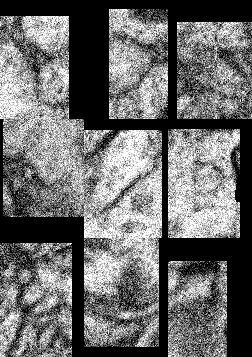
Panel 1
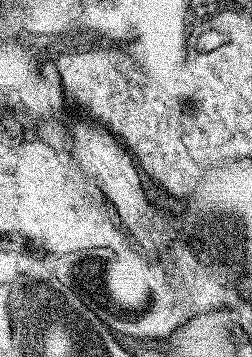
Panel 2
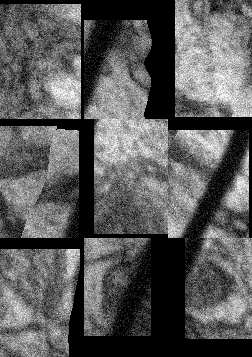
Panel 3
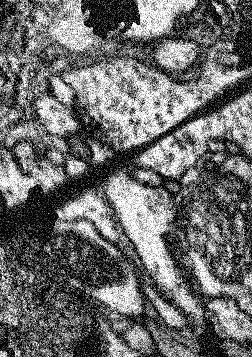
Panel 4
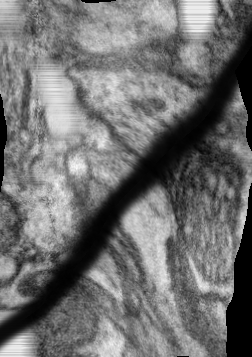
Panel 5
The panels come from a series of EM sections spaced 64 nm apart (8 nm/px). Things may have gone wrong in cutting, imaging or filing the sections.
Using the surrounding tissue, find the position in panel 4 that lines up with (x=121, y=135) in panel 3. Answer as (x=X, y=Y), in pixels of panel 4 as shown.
(x=210, y=121)

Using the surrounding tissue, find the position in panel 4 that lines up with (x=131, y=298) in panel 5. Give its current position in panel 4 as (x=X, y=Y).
(x=135, y=307)

